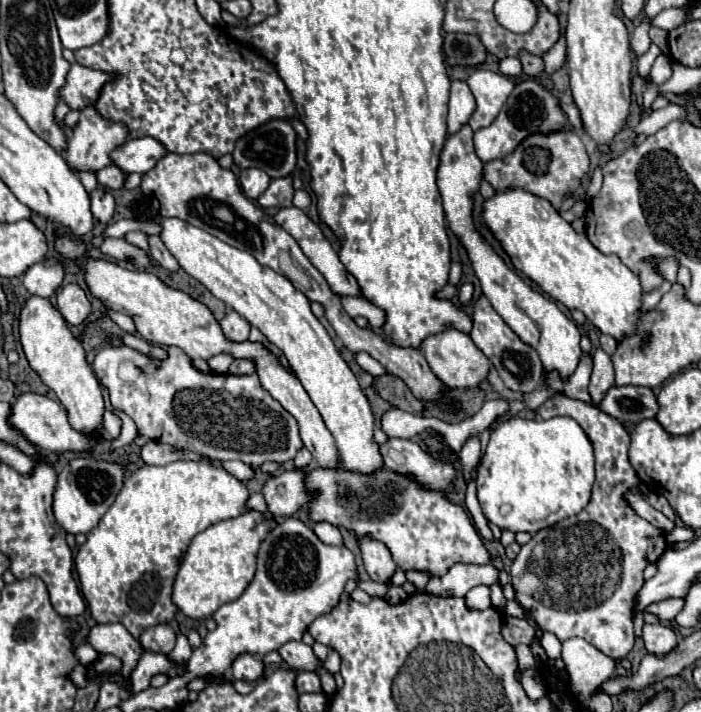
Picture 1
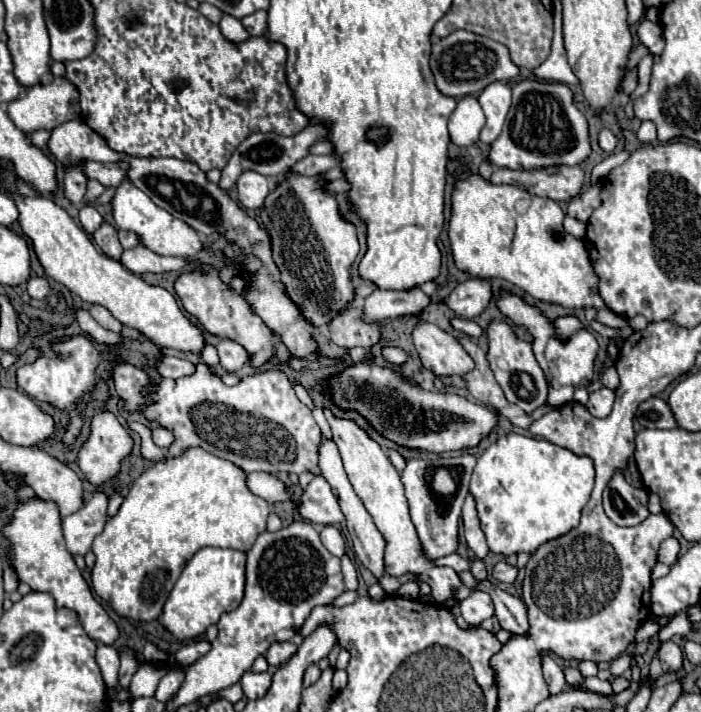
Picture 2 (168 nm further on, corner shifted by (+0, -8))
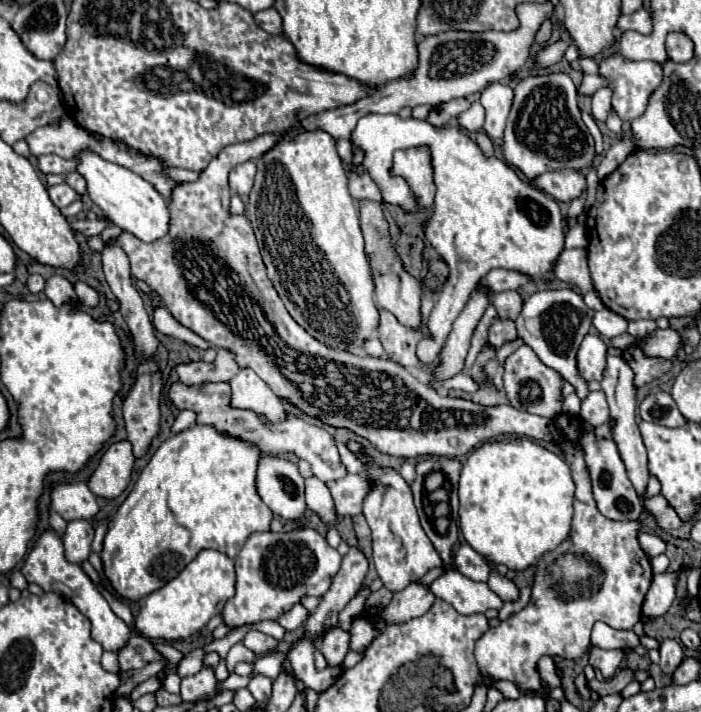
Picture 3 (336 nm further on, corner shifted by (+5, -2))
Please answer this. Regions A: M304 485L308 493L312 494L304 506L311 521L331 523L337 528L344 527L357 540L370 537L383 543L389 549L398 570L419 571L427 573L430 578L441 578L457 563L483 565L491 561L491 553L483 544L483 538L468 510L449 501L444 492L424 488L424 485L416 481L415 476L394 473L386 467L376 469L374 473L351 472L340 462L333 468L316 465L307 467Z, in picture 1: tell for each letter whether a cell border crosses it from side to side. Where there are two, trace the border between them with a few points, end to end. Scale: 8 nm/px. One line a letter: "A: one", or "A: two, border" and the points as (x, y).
A: one

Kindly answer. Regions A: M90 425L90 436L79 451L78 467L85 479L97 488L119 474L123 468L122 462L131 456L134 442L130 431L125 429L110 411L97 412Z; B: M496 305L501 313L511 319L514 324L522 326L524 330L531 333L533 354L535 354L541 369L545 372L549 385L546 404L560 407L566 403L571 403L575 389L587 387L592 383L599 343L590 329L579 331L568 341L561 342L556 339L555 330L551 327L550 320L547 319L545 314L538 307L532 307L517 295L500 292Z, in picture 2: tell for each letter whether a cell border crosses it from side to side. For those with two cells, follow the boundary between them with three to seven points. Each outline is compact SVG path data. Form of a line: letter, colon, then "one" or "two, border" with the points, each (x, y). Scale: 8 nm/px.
A: one
B: one

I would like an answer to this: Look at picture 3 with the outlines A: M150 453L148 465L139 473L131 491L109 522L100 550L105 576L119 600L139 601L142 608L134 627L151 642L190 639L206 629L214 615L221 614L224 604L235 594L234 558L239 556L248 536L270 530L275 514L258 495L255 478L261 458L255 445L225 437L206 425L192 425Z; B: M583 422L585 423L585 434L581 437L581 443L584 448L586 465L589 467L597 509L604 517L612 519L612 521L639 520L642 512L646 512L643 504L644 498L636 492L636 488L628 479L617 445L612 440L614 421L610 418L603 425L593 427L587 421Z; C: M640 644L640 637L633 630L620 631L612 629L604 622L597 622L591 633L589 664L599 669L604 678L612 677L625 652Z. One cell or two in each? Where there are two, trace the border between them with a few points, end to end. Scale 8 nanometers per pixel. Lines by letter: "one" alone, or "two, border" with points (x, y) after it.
A: two, border (233, 559), (221, 550), (203, 548), (163, 586), (150, 592), (140, 601)
B: two, border (592, 427), (591, 432), (596, 438), (611, 439)
C: two, border (591, 646), (603, 649), (621, 649), (624, 652)

